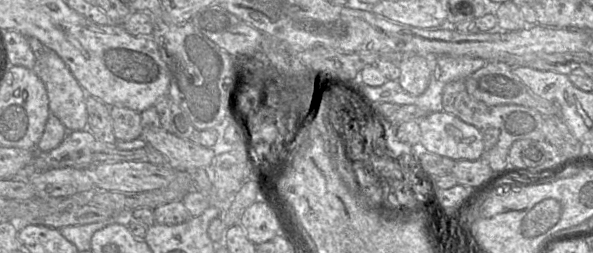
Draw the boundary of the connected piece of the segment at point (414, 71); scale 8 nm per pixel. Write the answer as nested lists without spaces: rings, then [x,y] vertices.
[[[405,54],[405,58],[399,63],[400,86],[412,95],[420,95],[425,92],[430,83],[430,70],[427,58],[419,54]]]

